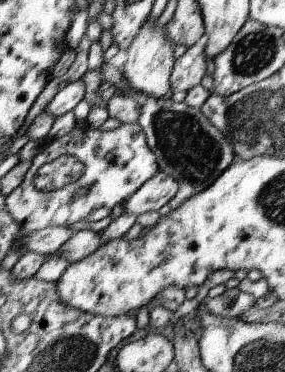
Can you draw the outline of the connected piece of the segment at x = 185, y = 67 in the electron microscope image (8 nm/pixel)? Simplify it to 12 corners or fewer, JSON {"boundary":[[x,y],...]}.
{"boundary":[[202,36],[174,60],[172,92],[188,92],[206,76]]}

